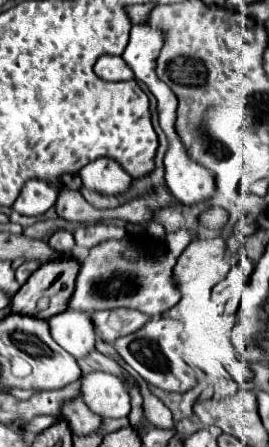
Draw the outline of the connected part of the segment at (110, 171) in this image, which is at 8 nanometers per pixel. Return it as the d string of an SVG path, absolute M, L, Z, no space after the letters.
M99 158L91 164L87 164L79 178L87 190L93 190L101 196L119 196L131 188L131 176L121 170L121 166L115 160Z

